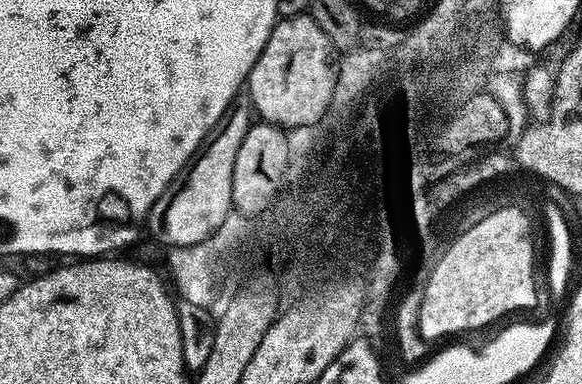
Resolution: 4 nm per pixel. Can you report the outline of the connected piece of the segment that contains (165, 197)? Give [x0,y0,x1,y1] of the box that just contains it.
[145,92,252,248]

